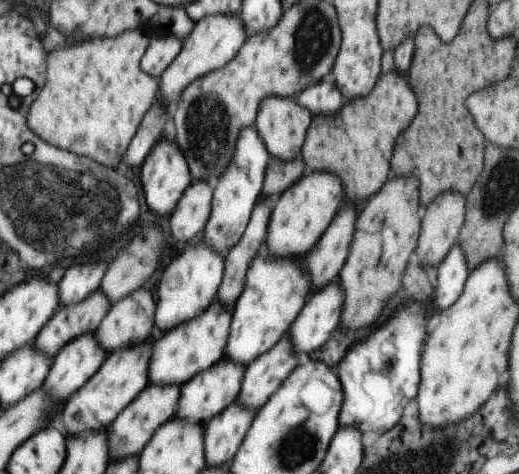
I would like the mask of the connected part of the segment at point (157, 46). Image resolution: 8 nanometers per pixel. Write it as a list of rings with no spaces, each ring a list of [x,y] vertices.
[[[152,33],[147,51],[143,55],[145,62],[141,62],[141,70],[145,70],[145,74],[149,74],[152,78],[159,78],[162,73],[171,65],[171,63],[180,55],[183,49],[183,41],[177,39],[173,35],[162,33]]]

